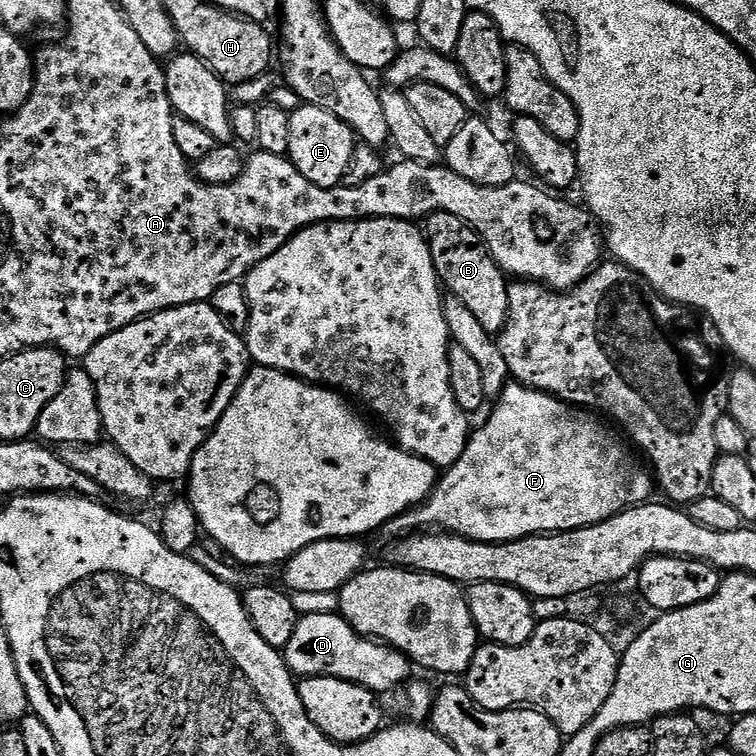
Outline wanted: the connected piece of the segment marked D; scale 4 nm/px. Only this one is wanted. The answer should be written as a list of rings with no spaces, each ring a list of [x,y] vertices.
[[[335,612],[300,616],[290,642],[282,649],[282,659],[288,663],[289,673],[293,677],[342,678],[377,694],[392,692],[399,684],[407,685],[413,679],[414,671],[414,665],[406,653],[379,640],[359,636],[348,621]]]

